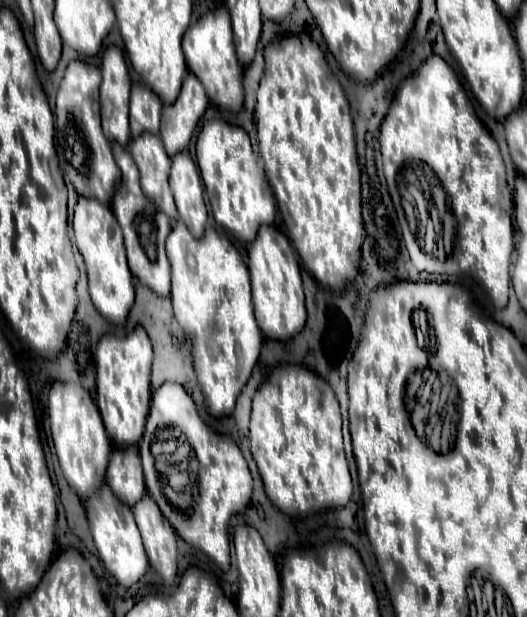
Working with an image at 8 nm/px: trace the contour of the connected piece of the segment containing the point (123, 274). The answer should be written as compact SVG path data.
M79 198L77 208L75 208L75 218L73 218L73 230L75 230L77 248L87 266L89 294L91 294L93 306L99 310L99 314L105 320L113 324L125 324L127 314L133 306L135 292L133 292L133 276L125 260L121 228L113 216L111 206L101 204L95 198Z

